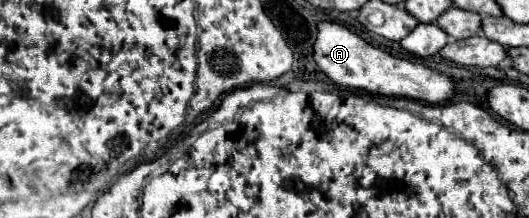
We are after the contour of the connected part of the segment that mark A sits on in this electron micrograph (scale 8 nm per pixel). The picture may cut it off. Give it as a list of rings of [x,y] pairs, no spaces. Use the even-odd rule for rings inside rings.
[[[319,22],[317,24],[317,40],[313,44],[313,60],[319,70],[335,84],[347,88],[361,88],[373,94],[383,96],[405,96],[413,100],[423,100],[429,104],[443,104],[449,102],[457,90],[457,84],[423,64],[413,64],[403,58],[395,58],[371,44],[367,44],[361,36],[345,28],[337,22]]]

